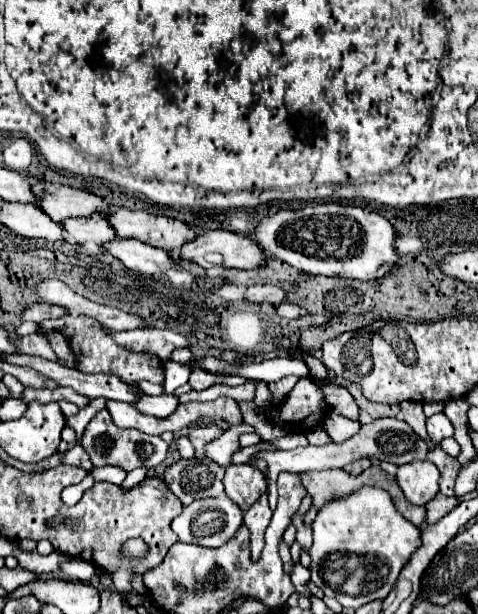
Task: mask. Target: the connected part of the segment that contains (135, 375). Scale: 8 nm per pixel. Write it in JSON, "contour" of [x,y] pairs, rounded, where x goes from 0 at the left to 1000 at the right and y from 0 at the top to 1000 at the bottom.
{"contour":[[[134,515],[126,521],[92,521],[84,528],[84,537],[126,537],[163,586],[163,603],[167,606],[188,606],[188,609],[234,609],[247,612],[255,622],[268,622],[274,632],[289,632],[289,625],[297,619],[322,622],[322,625],[339,625],[343,622],[343,599],[335,583],[326,583],[322,577],[280,577],[255,564],[247,564],[238,554],[230,554],[230,547],[213,537],[213,531],[184,515]]]}

